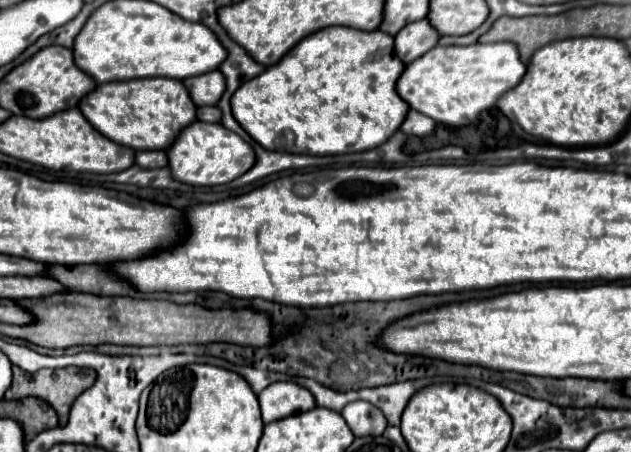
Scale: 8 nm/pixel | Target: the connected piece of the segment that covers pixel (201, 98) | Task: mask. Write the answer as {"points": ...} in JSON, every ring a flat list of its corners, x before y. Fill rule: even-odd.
{"points":[[208,71,204,75,196,75,196,77,188,77,182,81,184,87,188,89,192,101,200,107,200,105,216,105,218,99,222,97,226,83,224,77,218,71]]}

